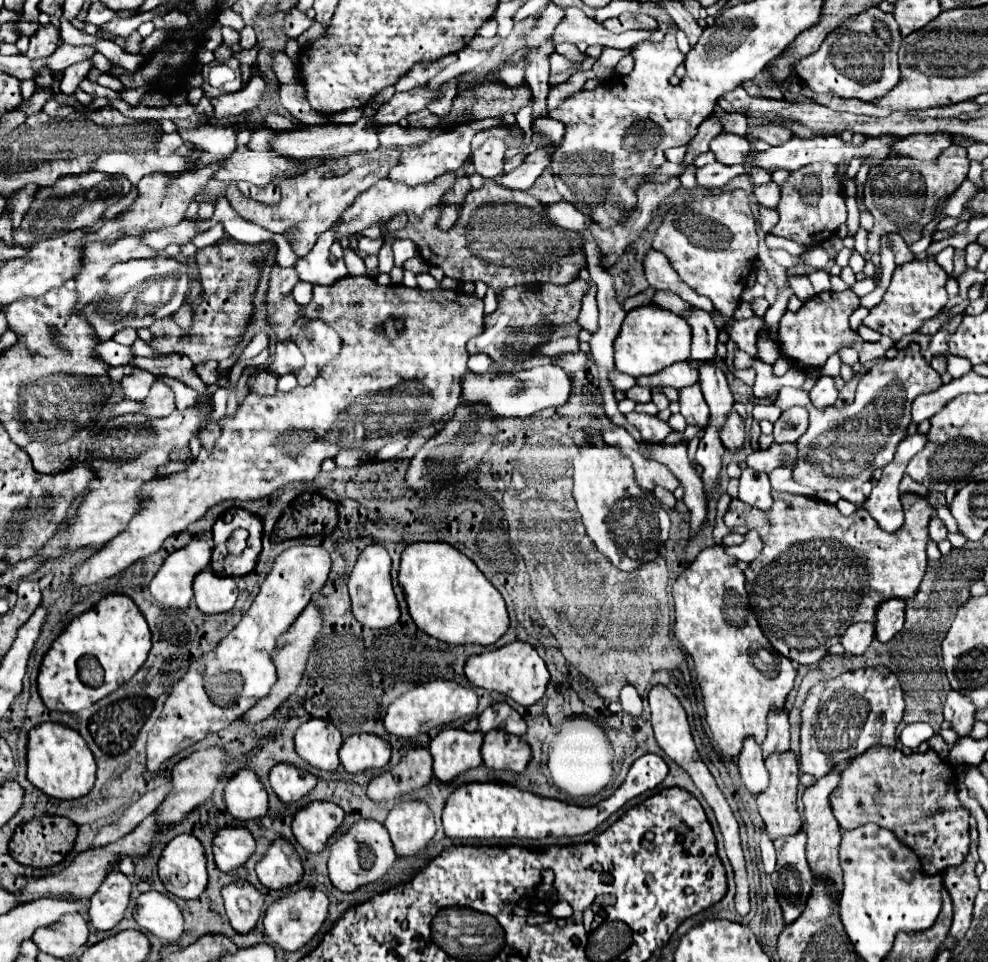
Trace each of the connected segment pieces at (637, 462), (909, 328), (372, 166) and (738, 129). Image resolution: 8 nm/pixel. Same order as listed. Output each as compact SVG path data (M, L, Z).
M631 458L631 462L633 462L637 484L641 488L645 488L647 492L653 492L655 486L661 486L669 492L675 492L675 488L679 486L677 478L659 462L651 462L645 458Z
M927 256L923 260L913 260L903 266L897 266L883 300L875 308L871 308L863 324L877 330L879 334L889 336L893 342L917 332L925 320L937 316L947 306L947 278L949 276L945 274L945 270L935 262L935 256Z
M377 148L373 152L361 152L361 154L355 154L355 156L349 156L349 166L353 168L351 172L347 172L345 176L335 176L335 178L323 178L323 172L325 172L325 166L323 170L319 168L305 168L303 172L299 172L297 176L293 178L285 178L285 180L279 180L279 188L281 188L281 200L279 204L275 206L267 206L267 204L261 204L253 198L247 198L243 196L235 184L229 184L227 186L227 200L231 202L231 206L249 222L257 224L257 226L263 226L271 232L277 232L277 234L285 234L289 232L291 228L295 228L295 232L287 238L295 256L297 258L303 258L317 242L319 234L323 234L325 230L329 230L337 218L341 216L341 212L345 212L345 208L349 208L349 204L353 204L353 200L369 190L373 184L377 184L379 180L383 180L389 172L389 168L393 164L397 164L399 160L399 152L393 150L393 148Z
M717 106L713 114L717 116L717 120L721 122L725 132L745 136L745 130L747 130L747 116L745 114L727 114L721 106Z

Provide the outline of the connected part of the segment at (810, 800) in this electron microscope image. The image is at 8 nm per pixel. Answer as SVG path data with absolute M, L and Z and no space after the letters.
M831 770L823 778L819 778L813 786L809 786L803 794L803 814L805 814L805 834L807 834L807 862L815 878L831 880L835 884L837 896L835 900L841 898L841 868L839 868L839 844L841 844L841 828L831 812L829 806L829 794L837 788L839 784L839 772Z

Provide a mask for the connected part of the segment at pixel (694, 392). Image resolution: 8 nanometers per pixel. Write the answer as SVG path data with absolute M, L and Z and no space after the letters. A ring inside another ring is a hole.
M693 384L693 386L683 388L679 392L679 406L681 406L679 412L683 414L687 424L707 428L707 424L709 424L709 406L703 400L699 384Z

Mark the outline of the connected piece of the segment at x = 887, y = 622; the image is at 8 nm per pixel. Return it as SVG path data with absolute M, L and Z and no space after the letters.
M887 600L877 610L877 622L875 632L879 642L889 642L901 628L905 620L905 602L903 600Z

